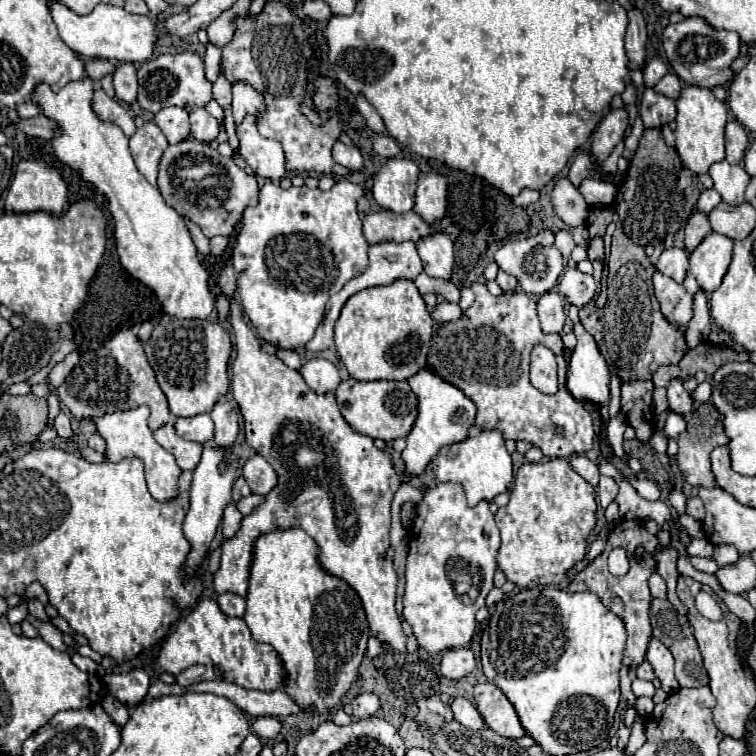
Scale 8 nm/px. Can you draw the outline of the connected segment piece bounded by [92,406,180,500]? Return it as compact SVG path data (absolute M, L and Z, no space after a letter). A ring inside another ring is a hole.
M138 406L132 410L118 410L112 414L96 416L92 418L92 424L96 432L106 440L106 458L110 462L120 462L122 458L128 458L128 456L138 456L140 460L144 460L146 484L150 494L156 500L168 500L168 498L174 498L174 494L178 494L176 482L178 482L180 470L174 462L174 456L154 440L152 430L148 428L148 416L150 416L150 410L146 406Z

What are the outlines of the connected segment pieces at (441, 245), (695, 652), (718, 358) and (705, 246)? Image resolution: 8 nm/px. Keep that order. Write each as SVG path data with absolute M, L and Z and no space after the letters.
M438 232L422 238L416 246L424 262L424 272L434 278L450 280L454 266L454 246L450 236L446 232Z
M666 600L652 602L650 620L652 634L656 638L662 638L662 642L666 642L674 654L678 684L686 688L708 686L710 678L704 670L702 656L688 620L678 620L676 608Z
M708 342L698 344L694 350L686 352L684 358L676 364L676 366L664 366L662 370L658 370L658 374L654 374L652 382L654 386L666 386L670 380L678 378L678 380L686 380L688 376L694 376L698 370L704 370L708 378L714 376L714 372L728 364L728 362L746 362L748 354L744 352L734 352L732 348L722 348L722 346L714 346Z
M710 232L690 254L690 272L706 294L714 292L720 286L730 266L730 258L732 240L716 232Z

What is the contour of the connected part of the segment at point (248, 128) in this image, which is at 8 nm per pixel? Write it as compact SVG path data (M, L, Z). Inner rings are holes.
M246 114L240 124L236 124L236 134L240 140L240 154L254 170L256 176L270 178L278 182L286 168L284 168L284 150L280 142L264 138L258 132L258 116Z

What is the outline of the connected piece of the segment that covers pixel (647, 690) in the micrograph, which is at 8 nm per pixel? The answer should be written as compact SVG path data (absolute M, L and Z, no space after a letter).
M634 680L632 682L632 692L634 692L634 696L654 696L654 692L656 692L656 688L654 688L654 684L652 682L646 682L646 680Z

